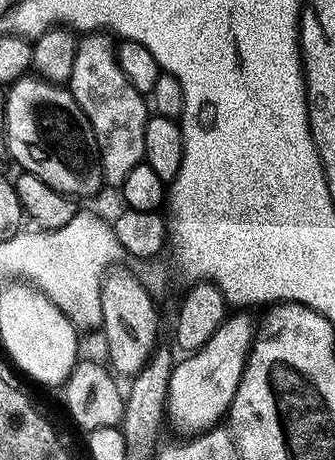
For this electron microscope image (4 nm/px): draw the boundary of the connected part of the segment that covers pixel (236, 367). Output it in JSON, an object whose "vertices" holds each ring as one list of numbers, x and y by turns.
{"vertices":[[232,313,224,324,197,351,182,358,172,368,166,404,166,419,184,437,203,433,219,424,227,416,234,401,234,393,242,379,248,360,248,350,254,338,254,319,248,313]]}

